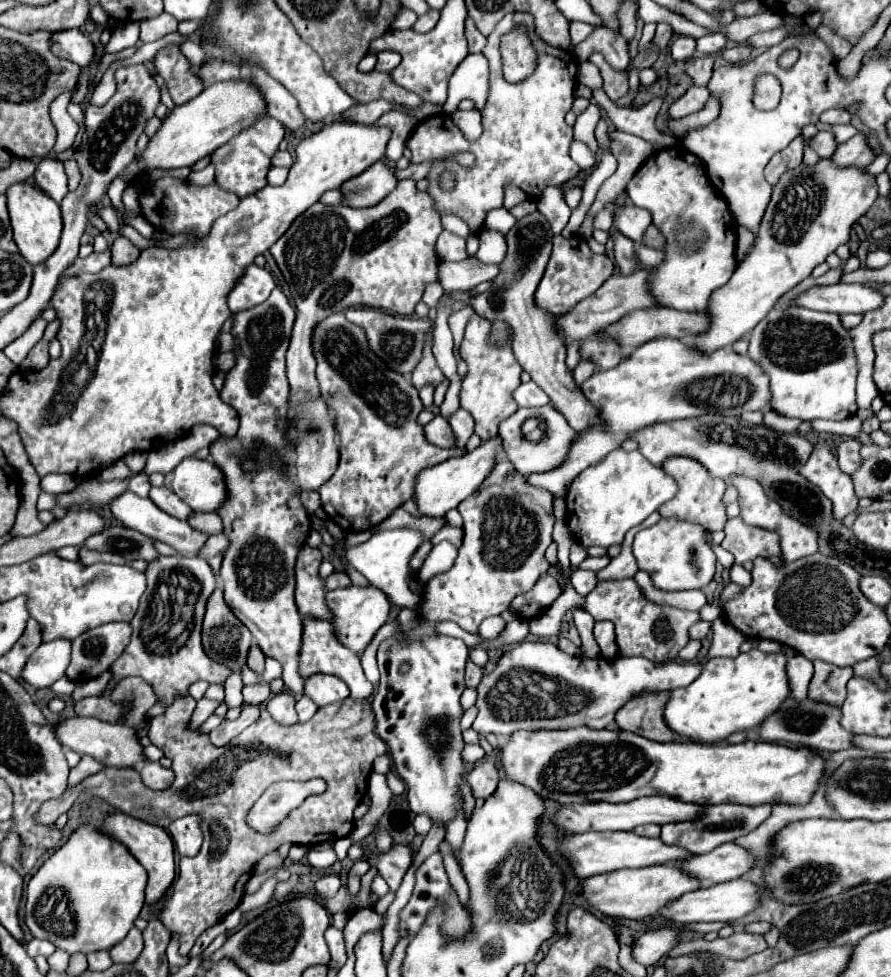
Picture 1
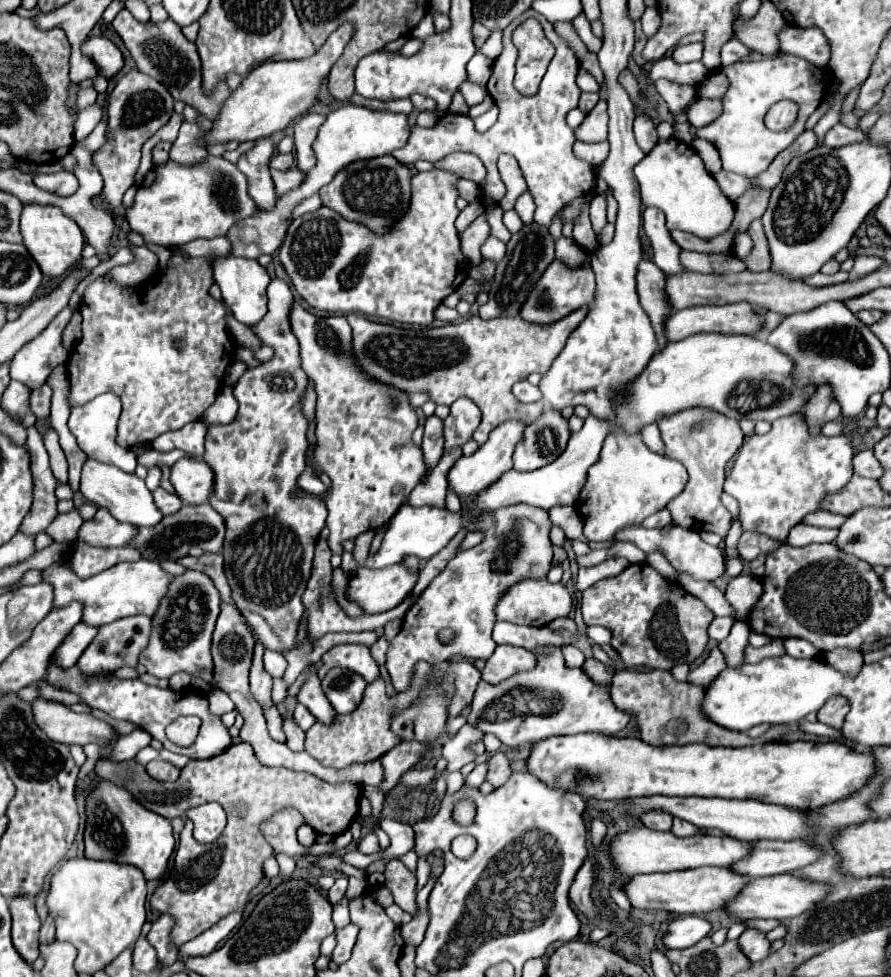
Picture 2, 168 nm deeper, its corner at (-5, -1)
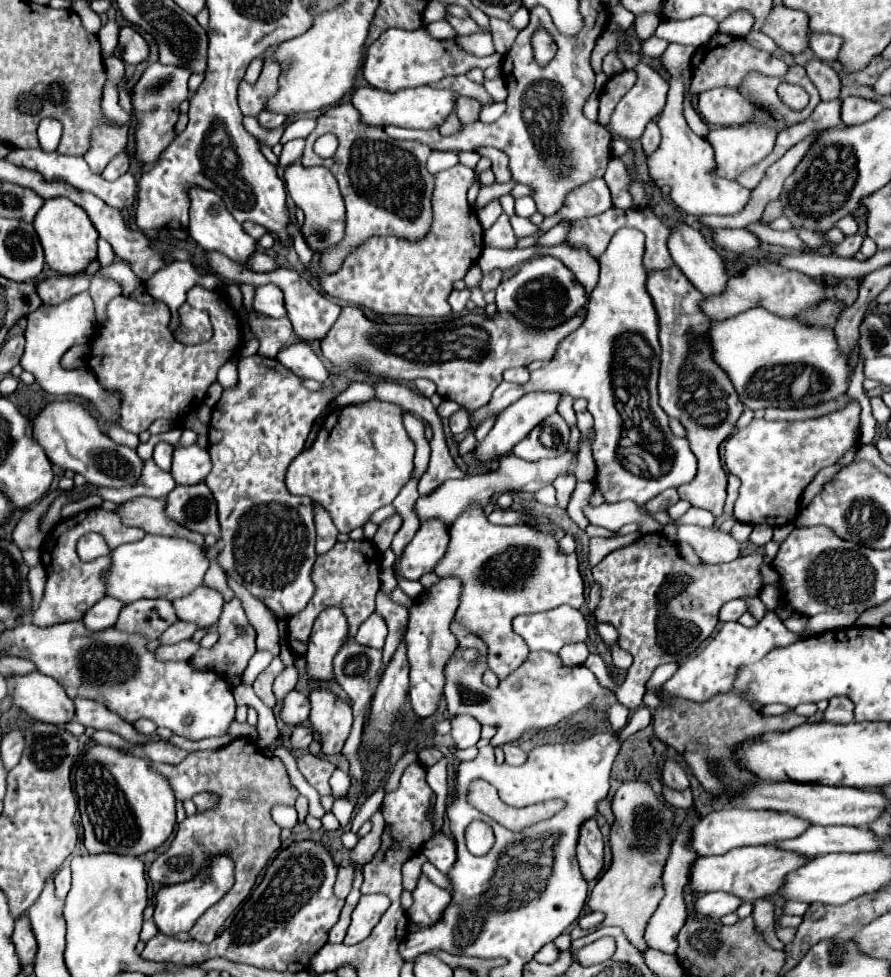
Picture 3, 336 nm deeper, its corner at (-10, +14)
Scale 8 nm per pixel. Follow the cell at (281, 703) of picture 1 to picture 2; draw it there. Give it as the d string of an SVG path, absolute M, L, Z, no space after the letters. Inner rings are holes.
M284 718L284 734L286 734L286 746L290 746L294 752L302 752L304 742L304 730L294 722L294 718Z

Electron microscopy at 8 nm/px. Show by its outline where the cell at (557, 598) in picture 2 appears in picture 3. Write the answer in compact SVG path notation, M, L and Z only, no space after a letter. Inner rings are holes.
M479 505L465 509L451 525L451 545L449 545L443 561L435 567L435 573L441 577L453 575L453 577L461 579L461 603L457 607L455 619L487 643L487 649L489 649L487 663L489 663L489 669L499 679L505 679L507 675L511 675L529 657L529 649L527 649L524 639L512 629L512 621L517 615L547 611L551 607L563 605L563 603L579 609L585 603L585 595L583 595L585 585L583 585L583 577L579 573L577 553L567 553L567 555L561 553L555 535L541 531L537 527L491 525L487 521L483 507L479 507Z

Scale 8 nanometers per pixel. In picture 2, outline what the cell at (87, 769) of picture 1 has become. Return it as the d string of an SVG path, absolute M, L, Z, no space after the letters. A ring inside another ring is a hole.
M136 728L132 734L122 736L120 742L116 742L114 750L110 752L110 760L108 762L124 762L124 760L132 760L142 748L146 748L150 744L150 734L144 732L142 728Z

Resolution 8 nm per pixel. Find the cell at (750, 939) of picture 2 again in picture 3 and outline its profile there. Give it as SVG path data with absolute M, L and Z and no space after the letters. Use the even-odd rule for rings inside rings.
M757 899L753 905L755 905L753 907L753 919L757 923L757 929L763 933L765 941L773 949L781 951L785 945L775 935L775 905L773 905L773 901L769 901L769 899Z

